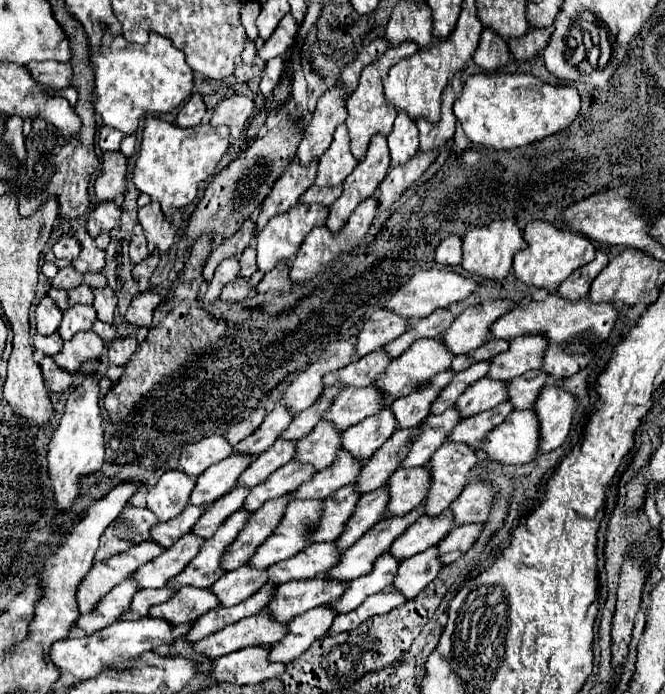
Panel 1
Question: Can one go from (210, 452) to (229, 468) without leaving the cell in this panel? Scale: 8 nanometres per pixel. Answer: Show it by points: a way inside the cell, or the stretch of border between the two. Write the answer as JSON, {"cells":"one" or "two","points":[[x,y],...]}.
{"cells":"two","points":[[195,478],[200,477],[212,465],[216,465],[216,463],[220,463],[220,461],[230,457],[233,452]]}

